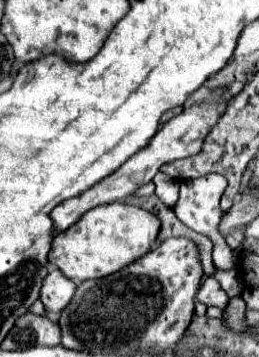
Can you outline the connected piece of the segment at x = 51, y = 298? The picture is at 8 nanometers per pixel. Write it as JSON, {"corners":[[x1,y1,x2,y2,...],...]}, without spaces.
{"corners":[[53,270,45,276,41,286,41,302,47,312,61,312,73,298,77,284,65,278,59,270]]}

